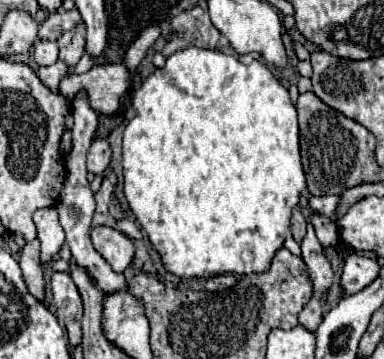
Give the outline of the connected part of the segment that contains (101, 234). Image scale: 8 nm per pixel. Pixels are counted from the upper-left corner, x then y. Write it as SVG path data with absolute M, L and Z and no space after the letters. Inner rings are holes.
M96 227L96 229L92 229L90 237L92 237L94 249L110 263L110 267L116 273L122 273L132 263L132 259L134 259L134 245L120 231L116 231L112 227ZM122 243L126 245L126 253L130 253L130 257L118 257L120 255L120 249L124 247Z

